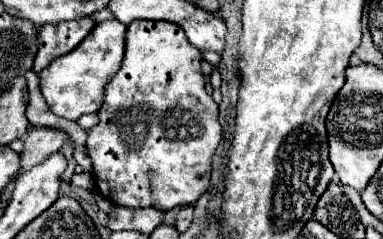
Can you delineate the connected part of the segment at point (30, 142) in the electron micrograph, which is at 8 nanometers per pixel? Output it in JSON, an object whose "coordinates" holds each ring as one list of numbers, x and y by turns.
{"coordinates":[[35,127,25,135,25,149,21,151,21,171,43,163,51,153,59,151,67,141,67,133,55,127]]}

